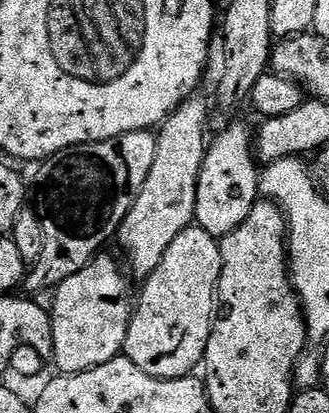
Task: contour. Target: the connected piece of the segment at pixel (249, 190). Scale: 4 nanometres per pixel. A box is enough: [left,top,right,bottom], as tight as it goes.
[196,128,259,237]

